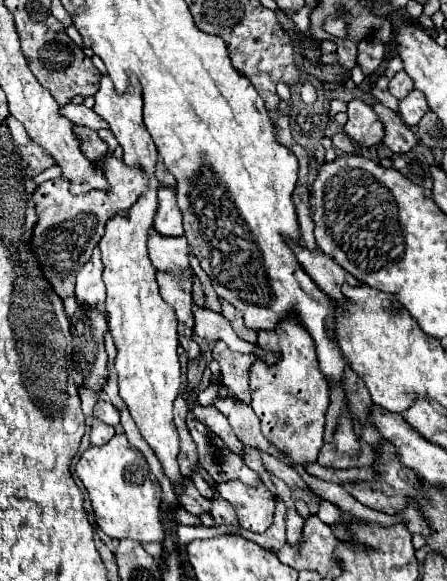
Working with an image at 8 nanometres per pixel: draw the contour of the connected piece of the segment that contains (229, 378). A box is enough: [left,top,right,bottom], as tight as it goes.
[212,342,256,404]

